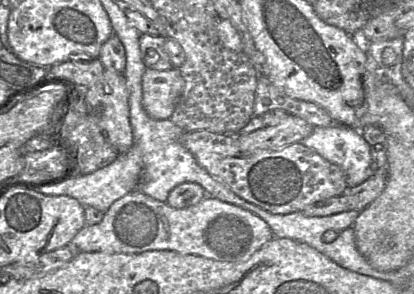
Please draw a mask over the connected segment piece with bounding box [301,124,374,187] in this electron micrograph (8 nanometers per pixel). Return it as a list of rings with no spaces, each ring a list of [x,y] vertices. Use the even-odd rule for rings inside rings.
[[[340,124],[330,127],[314,127],[312,134],[303,139],[301,143],[314,150],[325,160],[341,167],[345,173],[349,187],[355,187],[361,184],[374,174],[370,146],[359,130]]]

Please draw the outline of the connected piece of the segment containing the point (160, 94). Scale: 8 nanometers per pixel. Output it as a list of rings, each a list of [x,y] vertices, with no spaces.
[[[146,68],[142,76],[142,105],[155,120],[170,119],[182,95],[185,80],[178,68]]]

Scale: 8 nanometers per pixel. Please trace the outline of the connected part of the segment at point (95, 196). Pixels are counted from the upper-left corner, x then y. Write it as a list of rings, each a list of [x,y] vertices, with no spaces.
[[[134,143],[129,151],[119,154],[114,162],[102,169],[85,175],[76,175],[73,178],[59,178],[35,190],[49,196],[70,196],[75,198],[84,207],[94,207],[105,213],[115,201],[131,191],[138,190],[138,179],[142,167],[141,151]]]

